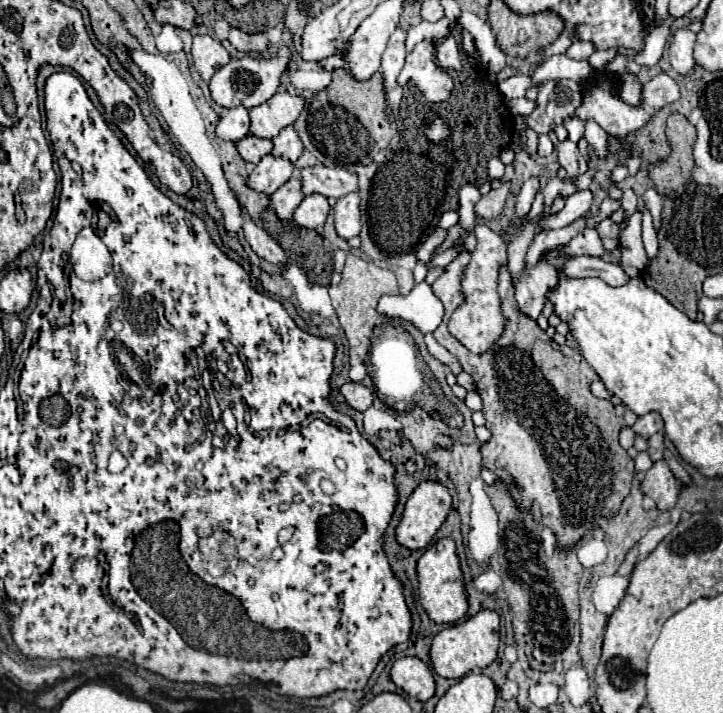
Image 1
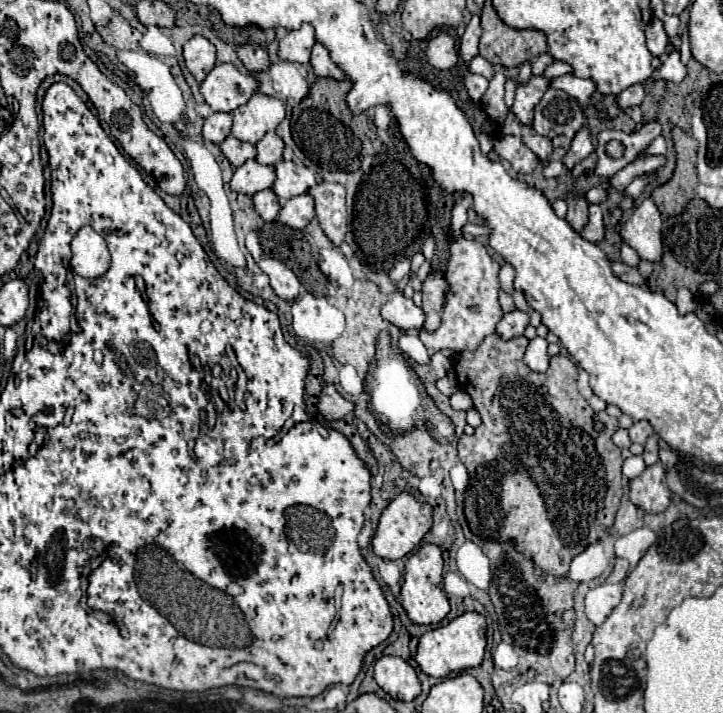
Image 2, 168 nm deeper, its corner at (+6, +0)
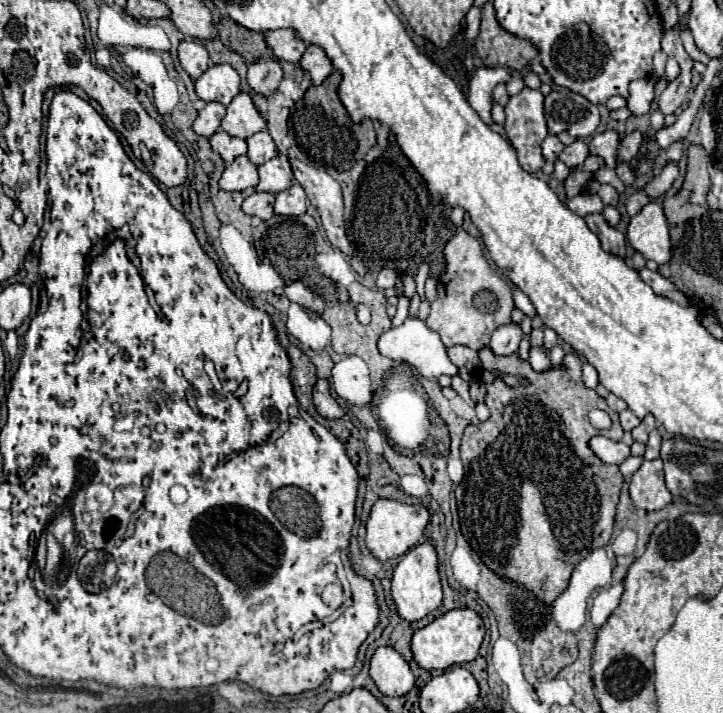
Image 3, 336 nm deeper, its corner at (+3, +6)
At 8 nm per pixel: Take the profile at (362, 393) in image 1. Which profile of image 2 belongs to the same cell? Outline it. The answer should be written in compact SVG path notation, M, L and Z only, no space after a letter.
M326 384L322 388L322 392L318 394L318 410L328 422L332 422L332 420L340 420L340 418L346 418L348 414L352 414L354 404L350 400L342 398L338 394L338 390L334 388L334 384Z

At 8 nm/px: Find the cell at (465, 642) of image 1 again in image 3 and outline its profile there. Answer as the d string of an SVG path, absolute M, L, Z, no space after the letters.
M471 608L449 610L447 614L443 614L441 618L435 618L431 624L427 624L425 628L413 634L413 640L411 640L413 658L425 670L445 670L445 668L451 668L453 664L465 664L477 658L483 636L485 636L485 624L475 610Z

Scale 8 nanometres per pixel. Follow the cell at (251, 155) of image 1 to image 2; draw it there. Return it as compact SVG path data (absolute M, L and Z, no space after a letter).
M228 136L224 142L220 142L220 150L222 154L228 158L228 162L232 166L242 166L246 160L256 156L256 146L248 144L248 142L240 142L234 136Z

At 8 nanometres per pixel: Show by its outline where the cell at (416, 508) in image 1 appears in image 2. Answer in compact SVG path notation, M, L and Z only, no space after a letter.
M402 492L402 494L398 494L382 510L380 520L378 520L378 528L376 528L374 538L372 538L372 550L382 560L398 560L398 558L404 558L414 548L420 546L420 542L422 542L424 534L430 530L430 526L432 526L432 508L426 502L414 500L408 492Z

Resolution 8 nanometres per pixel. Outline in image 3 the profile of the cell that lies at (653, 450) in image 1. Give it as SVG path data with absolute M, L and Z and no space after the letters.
M657 430L649 432L649 442L647 442L647 452L645 452L645 460L653 460L659 458L659 446L661 446L661 436Z

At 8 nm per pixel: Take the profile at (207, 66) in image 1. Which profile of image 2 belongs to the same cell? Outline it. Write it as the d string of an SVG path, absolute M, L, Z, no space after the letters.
M194 36L184 44L184 62L196 82L202 82L216 64L216 48L204 36Z

